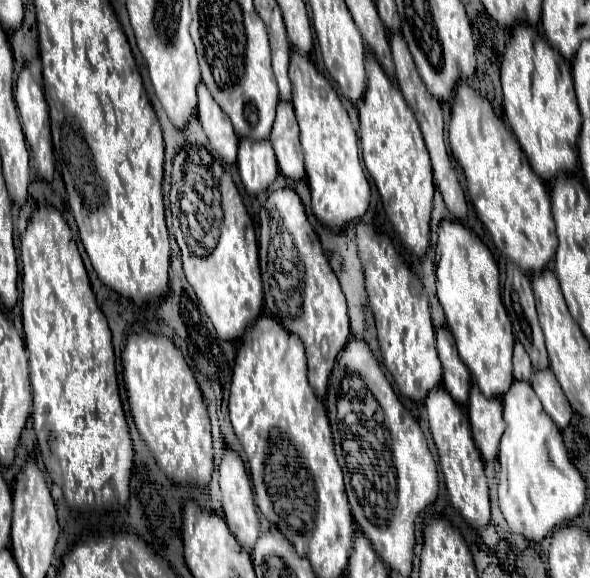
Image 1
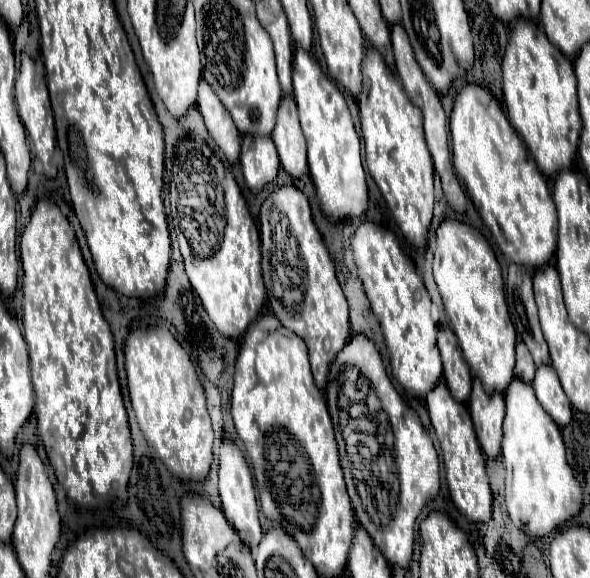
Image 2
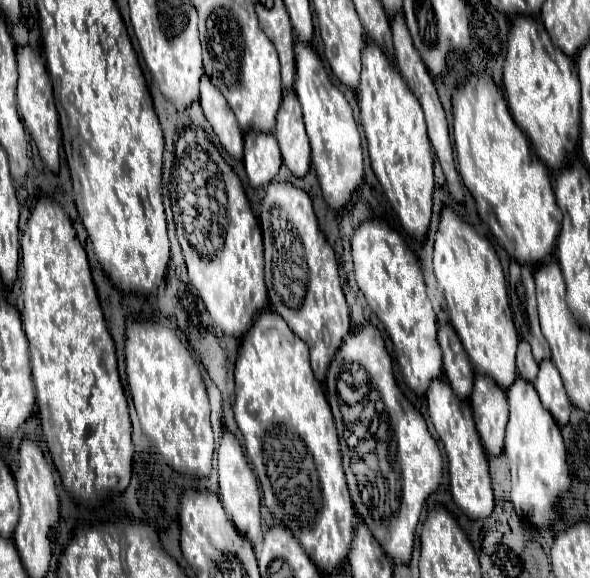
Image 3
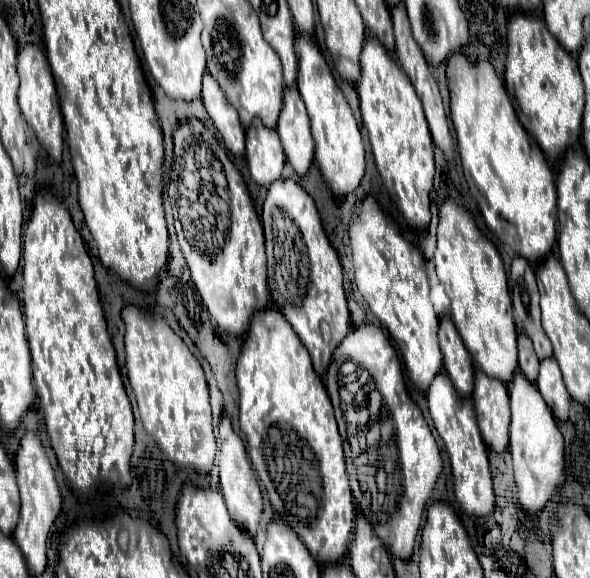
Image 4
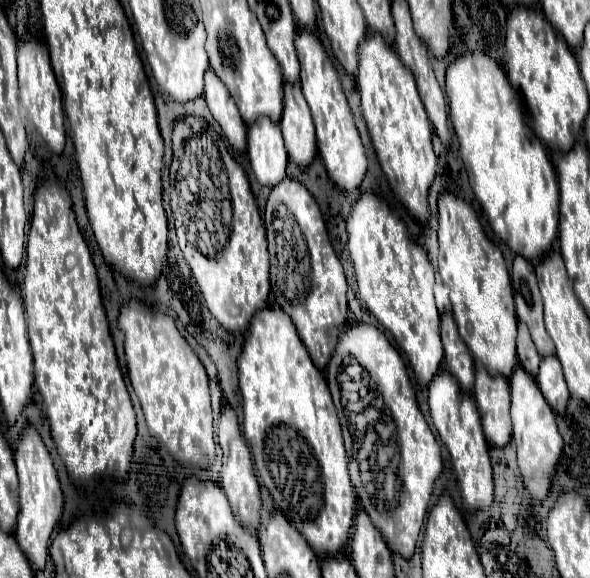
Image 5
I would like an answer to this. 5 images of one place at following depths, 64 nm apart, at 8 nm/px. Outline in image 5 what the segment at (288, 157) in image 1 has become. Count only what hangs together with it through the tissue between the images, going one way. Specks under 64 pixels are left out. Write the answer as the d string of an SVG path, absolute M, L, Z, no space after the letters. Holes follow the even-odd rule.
M284 84L284 112L280 128L290 160L298 166L308 166L316 156L316 128L300 84Z

